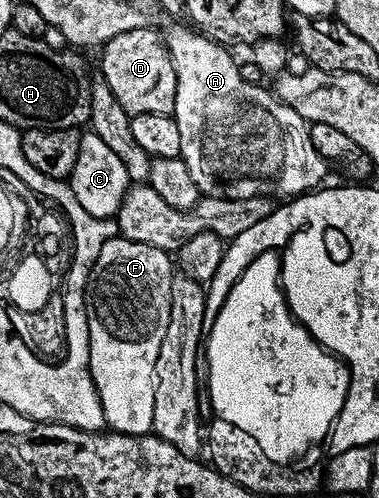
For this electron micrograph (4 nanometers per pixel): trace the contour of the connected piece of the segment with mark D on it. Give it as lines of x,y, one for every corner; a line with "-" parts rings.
143,24
128,32
120,32
106,41
100,50
102,53
100,73
108,84
108,88
112,88
112,96
116,96
116,100
120,100
120,108
124,108
126,114
133,116
156,112
157,114
173,115
176,100
176,68
172,68
170,52
166,49
163,35
149,30
148,26

